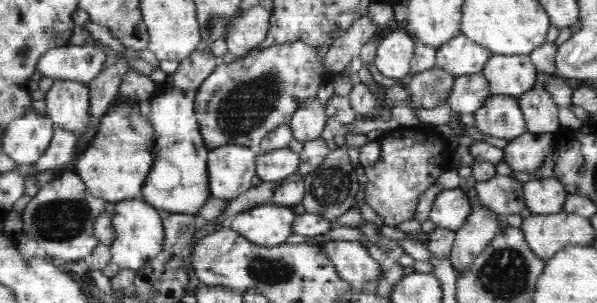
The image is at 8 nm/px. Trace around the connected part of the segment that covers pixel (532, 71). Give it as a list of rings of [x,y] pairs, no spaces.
[[[492,55],[482,74],[494,96],[518,97],[538,85],[537,68],[528,55]]]

